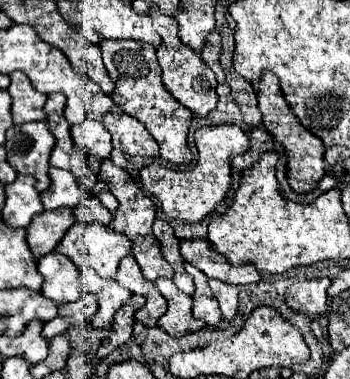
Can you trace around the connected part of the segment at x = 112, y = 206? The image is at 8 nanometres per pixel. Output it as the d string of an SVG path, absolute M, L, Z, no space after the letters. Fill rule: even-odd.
M109 189L99 191L99 193L97 193L97 197L99 197L99 199L97 198L97 201L101 201L101 203L111 211L111 213L115 213L115 209L117 209L117 205L119 205L119 203L117 203L115 195L113 195Z

